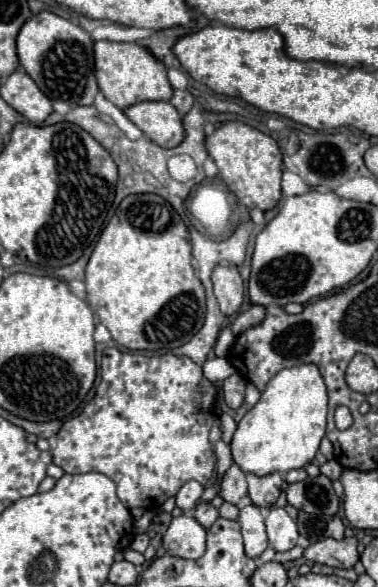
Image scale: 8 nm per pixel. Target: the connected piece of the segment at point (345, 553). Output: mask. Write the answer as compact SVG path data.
M323 538L311 544L305 550L305 558L311 562L337 566L337 568L353 568L359 562L359 550L355 538Z

